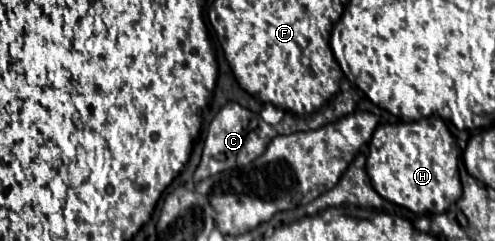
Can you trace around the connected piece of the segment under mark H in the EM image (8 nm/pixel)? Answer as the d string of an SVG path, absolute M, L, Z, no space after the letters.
M434 116L416 122L399 121L382 124L374 130L366 172L374 190L382 198L416 214L442 214L462 196L458 176L459 158L460 148L442 118Z

